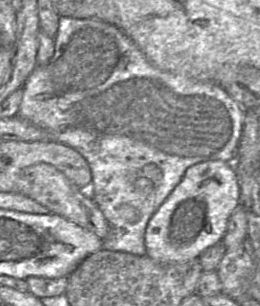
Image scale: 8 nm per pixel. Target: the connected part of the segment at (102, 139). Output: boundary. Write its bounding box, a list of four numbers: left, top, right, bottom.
[18,16,244,256]

